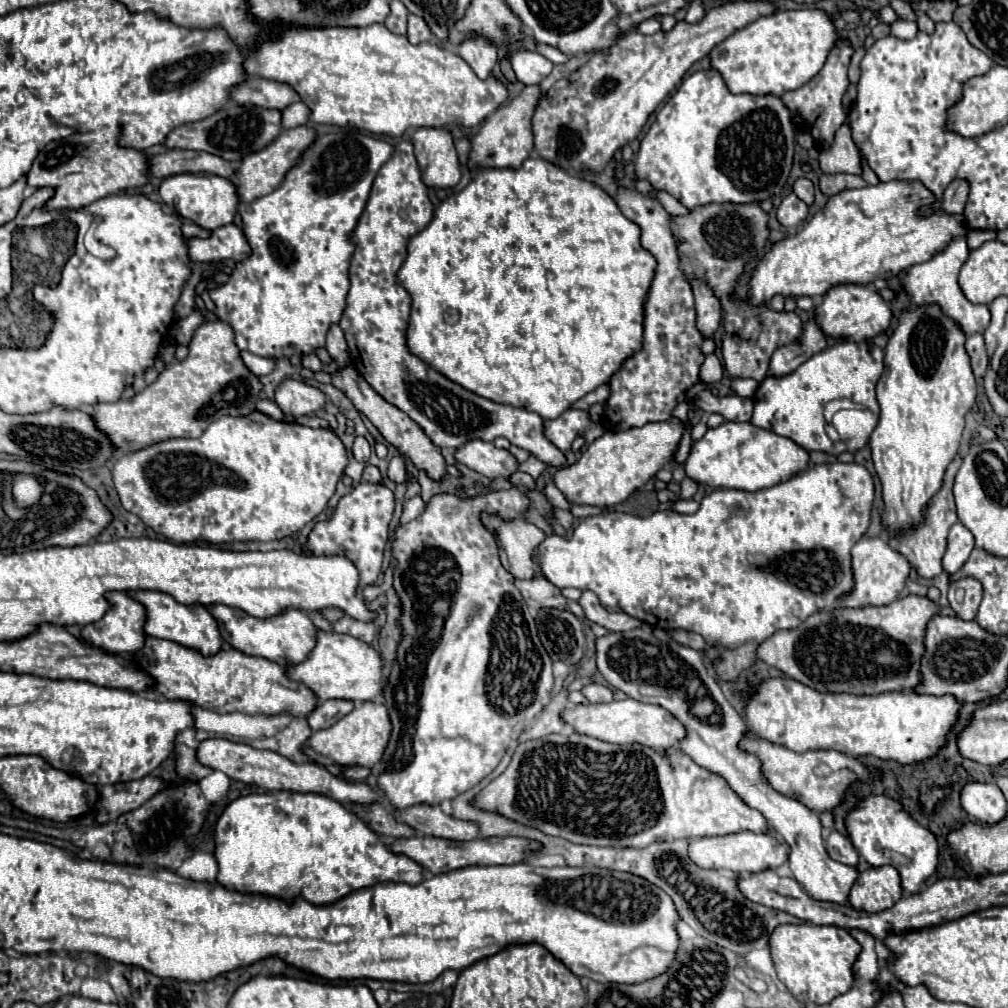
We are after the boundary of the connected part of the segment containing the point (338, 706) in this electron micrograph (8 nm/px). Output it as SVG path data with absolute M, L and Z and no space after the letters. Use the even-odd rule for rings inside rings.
M333 698L333 700L321 700L315 710L307 716L309 726L313 730L321 730L321 728L329 728L335 722L339 722L345 714L349 714L353 710L353 702L341 700L341 698Z

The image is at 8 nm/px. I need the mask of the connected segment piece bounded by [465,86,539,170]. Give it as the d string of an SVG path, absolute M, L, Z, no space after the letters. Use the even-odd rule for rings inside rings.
M525 86L525 90L513 98L509 104L501 106L495 114L491 114L481 130L471 138L471 152L467 160L469 170L477 168L519 168L523 160L527 160L533 152L533 130L531 118L535 112L535 104L539 100L537 86Z

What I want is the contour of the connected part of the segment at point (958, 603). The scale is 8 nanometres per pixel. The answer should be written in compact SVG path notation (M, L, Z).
M973 578L957 580L949 586L949 604L961 620L973 620L981 602L981 584Z

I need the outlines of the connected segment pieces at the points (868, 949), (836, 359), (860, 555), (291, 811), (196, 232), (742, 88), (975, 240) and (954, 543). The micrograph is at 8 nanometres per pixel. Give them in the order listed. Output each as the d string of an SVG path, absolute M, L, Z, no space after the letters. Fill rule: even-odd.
M849 930L851 936L861 944L859 958L855 960L853 974L857 980L865 982L877 982L879 980L879 964L877 964L877 954L875 954L875 938L867 934L865 930Z
M839 342L801 364L793 374L783 378L765 378L753 396L755 410L751 424L771 430L775 434L787 436L797 442L807 452L821 450L827 454L841 454L843 450L833 450L835 442L825 434L823 406L831 400L849 398L867 410L879 412L875 400L875 384L883 374L883 350L869 342Z
M863 536L851 550L853 554L853 578L855 578L855 588L851 594L847 594L843 598L843 602L839 606L883 606L883 604L891 604L899 592L905 586L905 580L909 578L911 572L911 564L907 562L907 558L903 558L903 554L899 554L897 550L893 550L885 538L881 536Z
M271 792L271 794L249 794L241 796L227 806L215 828L215 858L219 862L217 882L241 894L263 894L295 902L303 898L315 906L333 904L339 898L375 886L379 882L423 882L423 868L407 858L395 854L355 812L341 806L339 802L321 794L299 794L299 792Z
M185 220L183 222L183 236L187 236L187 238L209 238L211 230L205 230L205 228L197 226L195 222Z
M781 10L781 12L775 12L773 16L763 16L751 22L743 30L737 30L721 44L717 44L709 54L711 68L715 68L723 76L727 88L733 94L747 92L755 96L765 96L765 94L781 96L783 92L805 86L823 68L825 58L831 46L835 44L835 40L837 40L837 30L833 26L831 16L827 16L823 10Z
M969 230L967 234L967 246L971 250L979 248L983 242L989 242L989 240L997 240L997 234L993 230Z
M961 522L953 524L951 530L949 530L947 550L945 550L945 556L943 556L943 570L949 572L949 574L957 572L967 562L973 546L975 546L973 534Z

